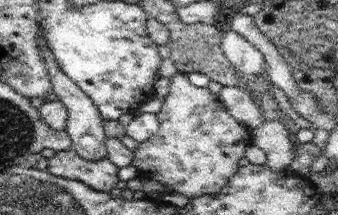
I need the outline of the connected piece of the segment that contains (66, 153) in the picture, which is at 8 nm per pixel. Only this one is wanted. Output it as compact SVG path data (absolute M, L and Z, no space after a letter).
M72 147L69 150L55 151L53 158L48 160L48 171L55 176L80 180L98 191L110 192L118 182L118 168L109 159L103 158L97 161L84 160Z

